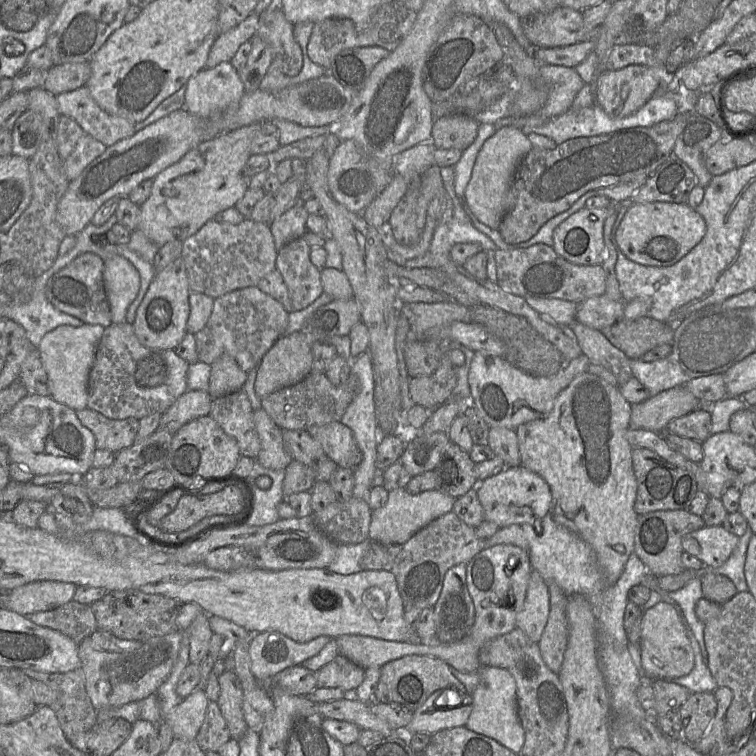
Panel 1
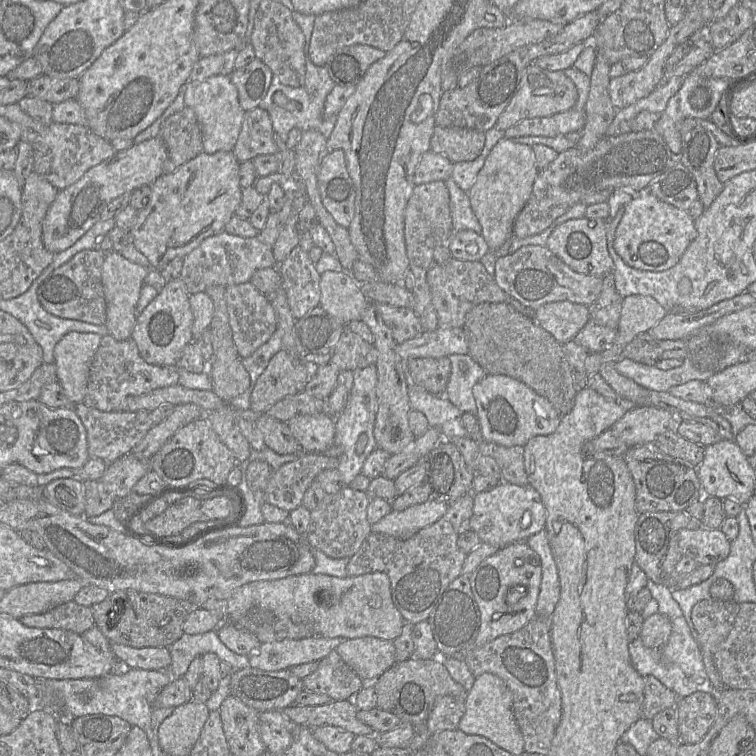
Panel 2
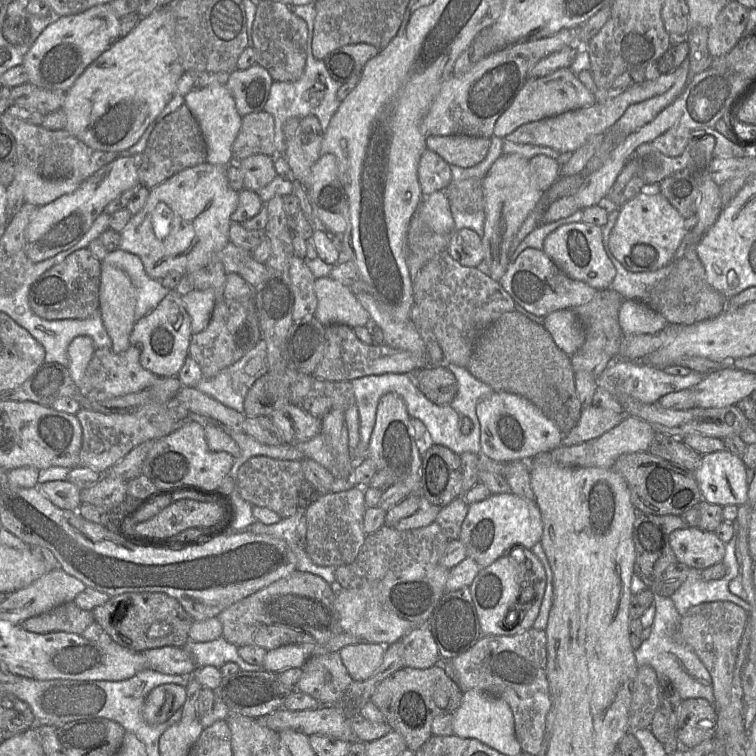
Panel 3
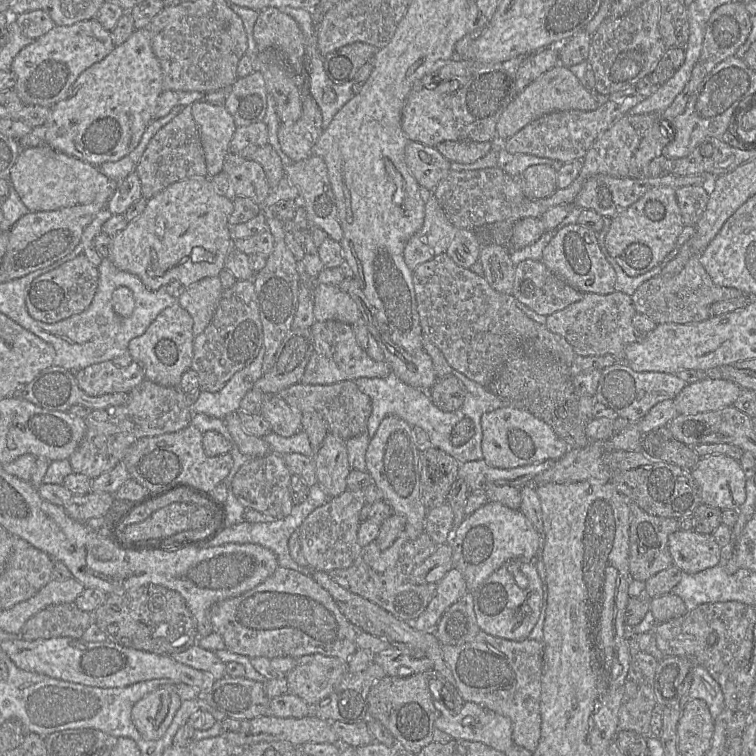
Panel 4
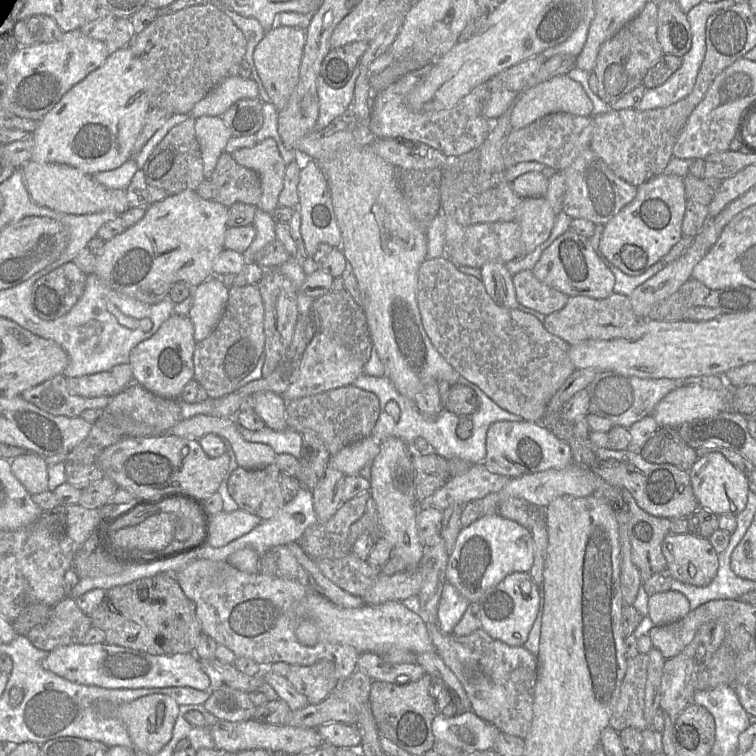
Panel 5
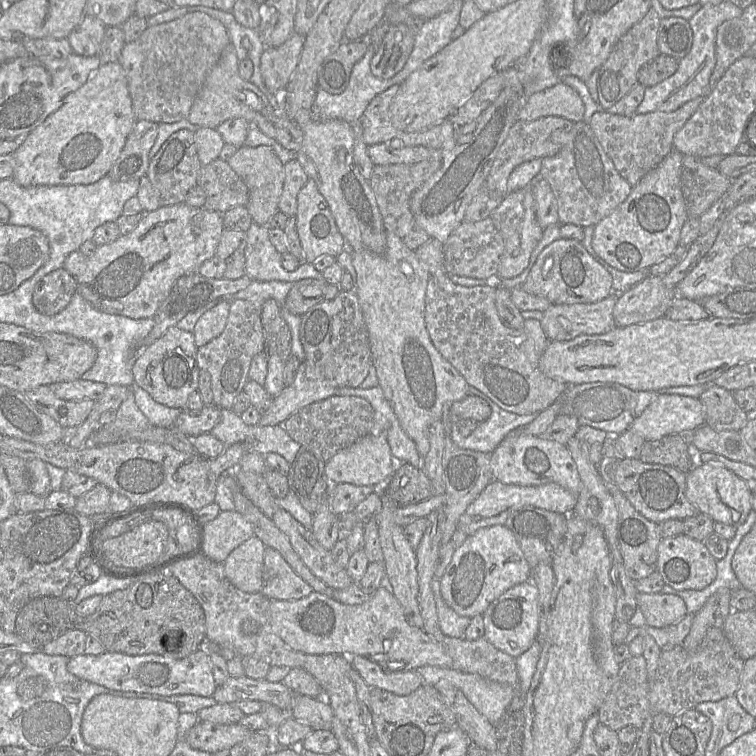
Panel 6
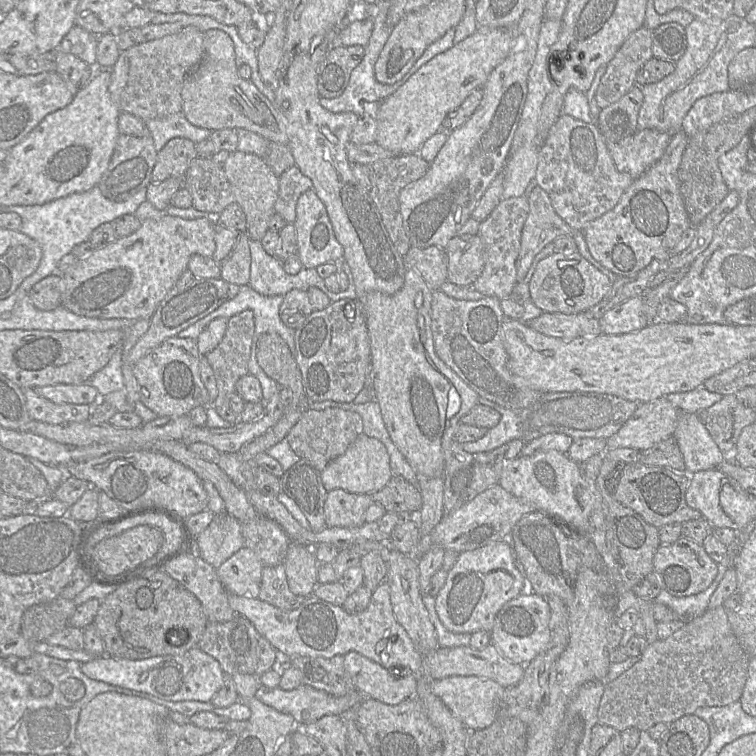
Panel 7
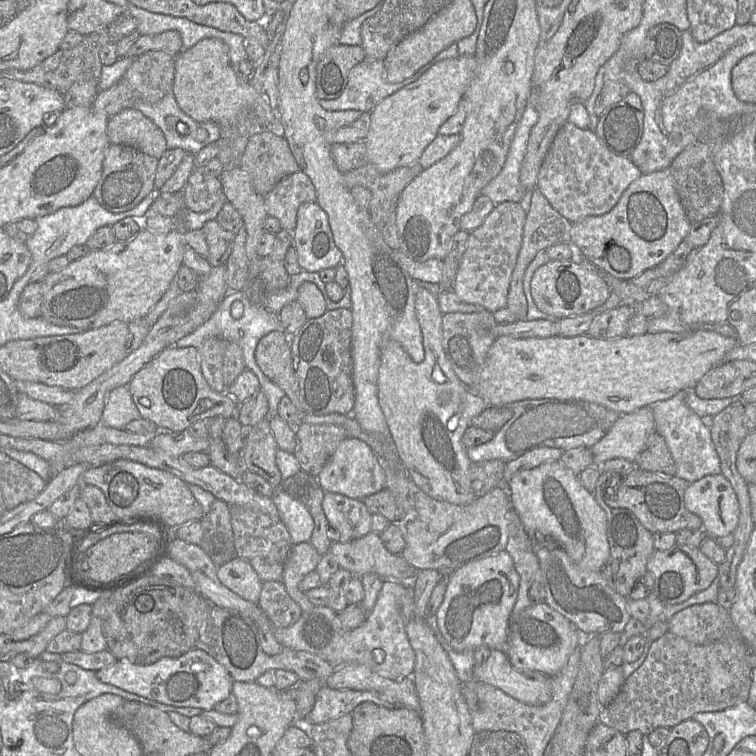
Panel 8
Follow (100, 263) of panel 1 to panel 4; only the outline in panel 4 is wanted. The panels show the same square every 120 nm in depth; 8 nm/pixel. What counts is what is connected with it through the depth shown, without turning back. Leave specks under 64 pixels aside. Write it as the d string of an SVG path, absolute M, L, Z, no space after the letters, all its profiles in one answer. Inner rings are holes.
M81 253L31 283L26 296L27 310L33 319L48 324L79 314L90 306L98 288L98 281L98 267Z

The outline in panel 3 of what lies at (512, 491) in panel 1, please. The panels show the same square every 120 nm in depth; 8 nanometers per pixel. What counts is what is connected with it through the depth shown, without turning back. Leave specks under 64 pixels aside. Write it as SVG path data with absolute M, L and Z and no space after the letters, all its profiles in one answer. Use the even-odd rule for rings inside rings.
M514 493L492 494L487 499L469 505L462 523L459 540L466 548L467 556L476 561L480 569L491 565L496 559L506 554L512 547L532 547L541 541L543 522L535 500L521 498Z

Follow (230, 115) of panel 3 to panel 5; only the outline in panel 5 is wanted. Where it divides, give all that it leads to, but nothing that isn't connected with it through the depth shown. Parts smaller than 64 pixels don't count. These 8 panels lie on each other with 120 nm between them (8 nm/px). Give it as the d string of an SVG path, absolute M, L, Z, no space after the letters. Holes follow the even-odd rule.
M221 116L196 118L194 128L201 151L203 174L209 179L232 134Z

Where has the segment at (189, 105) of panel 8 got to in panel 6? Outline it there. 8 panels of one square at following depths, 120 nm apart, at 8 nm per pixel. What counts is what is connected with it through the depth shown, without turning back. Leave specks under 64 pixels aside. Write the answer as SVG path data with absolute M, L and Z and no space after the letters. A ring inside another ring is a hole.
M230 42L223 50L217 64L208 73L190 108L187 120L198 127L216 129L228 119L243 118L249 123L256 124L262 133L277 141L285 149L293 153L298 152L303 142L301 128L286 116L276 116L274 108L260 89L240 77L238 65L235 47Z

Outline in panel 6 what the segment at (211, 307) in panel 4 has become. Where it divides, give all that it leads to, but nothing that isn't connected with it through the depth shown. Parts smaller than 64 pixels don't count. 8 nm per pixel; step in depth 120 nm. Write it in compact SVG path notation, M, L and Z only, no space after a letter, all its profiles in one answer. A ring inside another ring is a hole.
M223 300L201 315L193 330L197 348L207 344L223 332L228 315L229 302Z

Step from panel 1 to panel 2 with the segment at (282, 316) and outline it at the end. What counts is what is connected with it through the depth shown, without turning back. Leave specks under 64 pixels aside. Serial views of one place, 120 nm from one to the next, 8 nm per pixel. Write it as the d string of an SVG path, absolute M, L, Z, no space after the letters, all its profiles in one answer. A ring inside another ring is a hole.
M250 282L226 287L225 301L232 331L232 339L241 358L251 356L266 343L277 329L274 309L268 298L260 293Z

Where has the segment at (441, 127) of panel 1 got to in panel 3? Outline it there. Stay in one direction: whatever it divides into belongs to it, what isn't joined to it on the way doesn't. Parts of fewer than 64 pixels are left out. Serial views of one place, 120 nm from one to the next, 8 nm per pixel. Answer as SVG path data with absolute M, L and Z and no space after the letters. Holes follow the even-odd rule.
M469 135L428 136L426 146L449 165L470 168L486 157L490 139Z

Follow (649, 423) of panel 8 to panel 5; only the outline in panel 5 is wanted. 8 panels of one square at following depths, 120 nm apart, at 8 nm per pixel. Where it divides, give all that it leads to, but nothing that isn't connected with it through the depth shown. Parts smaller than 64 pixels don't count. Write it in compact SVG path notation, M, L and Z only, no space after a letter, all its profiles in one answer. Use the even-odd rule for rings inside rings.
M699 385L676 388L663 397L651 415L659 427L678 428L686 422L707 419L725 412L723 394Z

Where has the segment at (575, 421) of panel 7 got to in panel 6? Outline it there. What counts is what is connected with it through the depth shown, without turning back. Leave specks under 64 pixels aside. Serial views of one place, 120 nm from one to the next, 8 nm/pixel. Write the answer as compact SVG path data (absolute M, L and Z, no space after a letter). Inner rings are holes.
M591 382L568 385L557 401L559 414L575 416L579 426L591 426L620 436L658 394L655 391L634 391L618 383ZM469 385L468 391L469 394L482 398L488 404L491 408L491 415L487 420L479 422L476 429L468 437L463 437L459 433L456 423L456 420L459 418L453 418L450 436L460 449L492 453L509 432L531 423L539 414L518 415L508 412L501 409L488 396L475 387Z

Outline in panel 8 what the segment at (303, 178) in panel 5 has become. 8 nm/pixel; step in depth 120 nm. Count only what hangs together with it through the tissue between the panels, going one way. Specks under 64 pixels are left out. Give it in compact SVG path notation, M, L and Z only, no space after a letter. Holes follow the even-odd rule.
M304 202L299 206L293 246L299 265L308 272L336 269L343 259L334 241L328 215L317 202Z

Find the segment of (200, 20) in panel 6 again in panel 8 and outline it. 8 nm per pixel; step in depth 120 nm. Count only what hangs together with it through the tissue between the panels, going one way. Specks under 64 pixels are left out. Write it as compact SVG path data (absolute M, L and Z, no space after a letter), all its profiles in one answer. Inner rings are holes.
M151 50L134 58L117 84L98 92L92 105L93 111L111 117L124 109L132 108L135 102L156 103L160 101L171 89L173 90L176 56L163 51Z

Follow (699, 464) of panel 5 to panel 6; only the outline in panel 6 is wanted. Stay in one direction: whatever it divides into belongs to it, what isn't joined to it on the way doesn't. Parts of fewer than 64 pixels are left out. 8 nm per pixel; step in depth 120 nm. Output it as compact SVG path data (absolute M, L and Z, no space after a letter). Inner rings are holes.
M698 462L686 474L686 498L714 522L738 527L747 519L752 510L752 491L743 479L719 462Z

